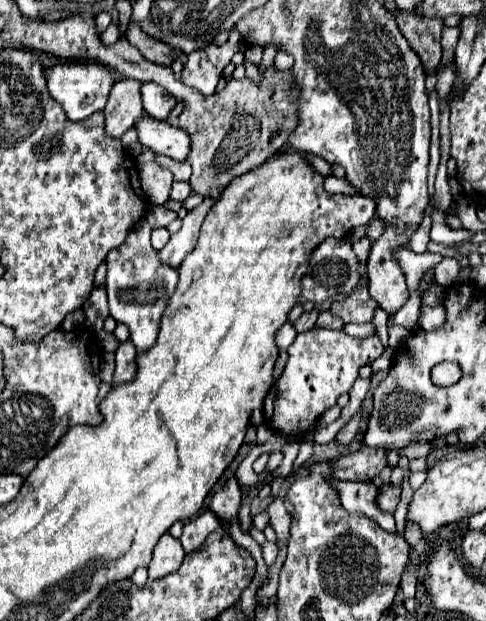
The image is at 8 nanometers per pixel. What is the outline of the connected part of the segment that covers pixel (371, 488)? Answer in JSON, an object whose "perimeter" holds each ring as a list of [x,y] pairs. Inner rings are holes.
{"perimeter":[[[367,480],[367,482],[331,482],[339,496],[341,504],[347,512],[357,512],[373,518],[381,528],[387,528],[389,532],[395,532],[395,518],[391,512],[385,512],[377,504],[379,488]]]}

